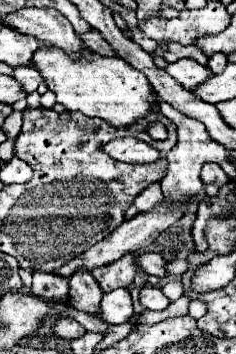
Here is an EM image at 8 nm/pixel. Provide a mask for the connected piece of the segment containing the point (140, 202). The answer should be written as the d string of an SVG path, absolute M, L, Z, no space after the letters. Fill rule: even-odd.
M152 183L150 187L146 187L144 191L140 191L134 199L134 205L138 211L150 211L154 205L158 205L162 201L162 191L160 191L160 183Z

